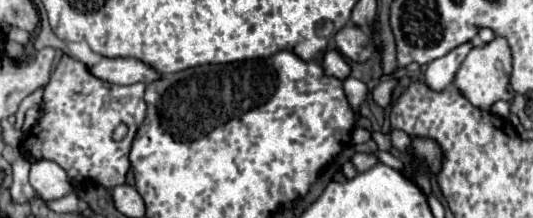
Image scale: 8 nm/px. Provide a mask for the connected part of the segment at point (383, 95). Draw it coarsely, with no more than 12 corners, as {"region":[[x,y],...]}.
{"region":[[379,83],[373,99],[387,107],[397,83]]}

